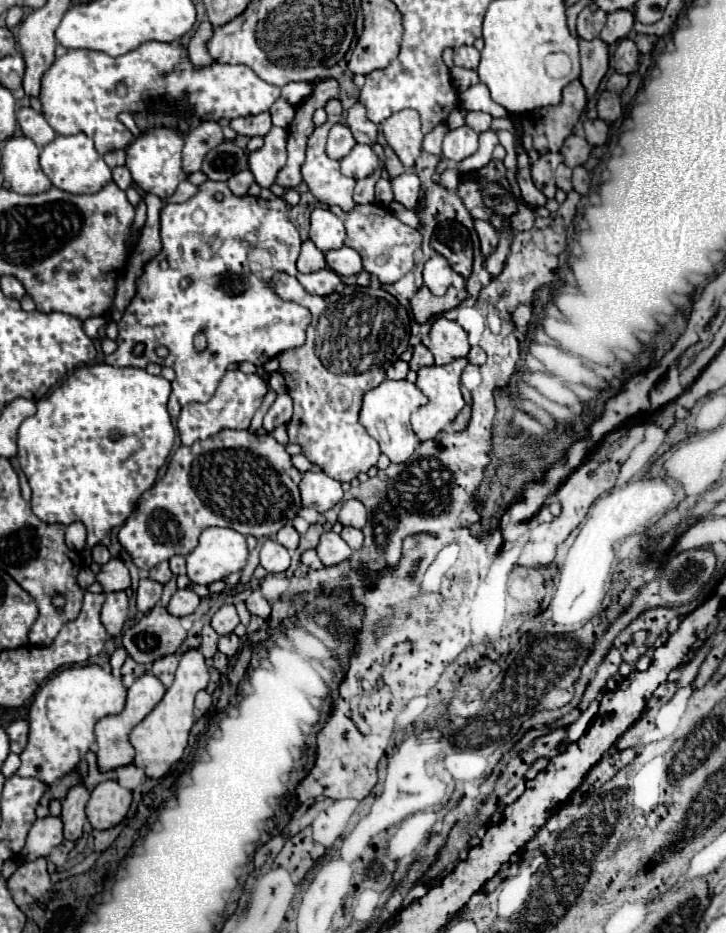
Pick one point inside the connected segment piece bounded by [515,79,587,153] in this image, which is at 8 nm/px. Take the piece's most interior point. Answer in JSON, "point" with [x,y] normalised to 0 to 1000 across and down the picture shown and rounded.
{"point":[756,135]}

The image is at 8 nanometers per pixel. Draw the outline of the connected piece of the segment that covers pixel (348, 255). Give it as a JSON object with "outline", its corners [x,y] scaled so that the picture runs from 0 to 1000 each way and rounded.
{"outline":[[[470,265],[470,267],[461,267],[461,269],[450,269],[448,280],[464,295],[489,295],[489,293],[500,290],[497,275],[483,265]]]}

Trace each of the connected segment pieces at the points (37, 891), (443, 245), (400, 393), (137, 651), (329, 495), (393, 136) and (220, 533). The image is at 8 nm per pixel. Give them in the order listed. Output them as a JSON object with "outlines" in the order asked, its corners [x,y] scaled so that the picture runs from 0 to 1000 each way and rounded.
{"outlines":[[[[59,919],[32,925],[12,942],[10,951],[23,970],[40,970],[56,964],[70,953],[70,942],[65,936],[65,923]]],[[[627,237],[605,239],[594,254],[594,265],[607,271],[624,290],[638,295],[640,299],[649,295],[649,282],[652,282],[652,263],[646,248]]],[[[530,406],[522,415],[506,419],[506,423],[500,426],[494,451],[506,460],[506,464],[522,475],[525,486],[530,486],[539,496],[558,496],[569,488],[572,479],[577,477],[577,471],[566,460],[563,447],[574,436],[585,432],[588,426],[580,421],[580,417],[574,417],[572,411],[539,408],[539,406]]],[[[213,648],[169,678],[169,691],[189,711],[202,713],[241,700],[255,683],[249,663],[238,661],[225,648]]],[[[445,505],[417,507],[417,516],[415,516],[412,524],[415,524],[417,543],[431,543],[439,550],[461,543],[472,535],[470,518],[456,513]]],[[[555,117],[541,121],[536,128],[525,132],[525,140],[536,153],[536,158],[550,166],[558,179],[569,179],[583,153],[577,121],[569,117]]],[[[285,565],[274,576],[274,584],[266,588],[266,593],[258,595],[258,618],[263,621],[263,625],[271,625],[271,627],[296,625],[324,612],[332,612],[340,603],[340,595],[343,593],[340,593],[337,573],[326,571],[324,567]]]]}

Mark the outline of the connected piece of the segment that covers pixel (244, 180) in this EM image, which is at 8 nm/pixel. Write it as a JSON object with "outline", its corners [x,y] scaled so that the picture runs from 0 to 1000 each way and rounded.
{"outline":[[[332,183],[332,185],[324,185],[315,194],[313,194],[313,198],[315,198],[315,203],[318,203],[318,207],[321,209],[340,209],[340,205],[343,205],[343,200],[346,200],[346,196],[351,194],[351,190],[348,190],[348,185],[346,183]]]}

